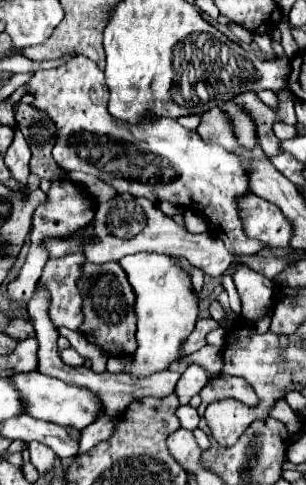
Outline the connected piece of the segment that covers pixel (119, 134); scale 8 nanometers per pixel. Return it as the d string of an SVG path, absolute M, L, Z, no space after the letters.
M75 56L59 70L41 70L27 82L35 94L33 106L45 110L57 124L55 162L67 170L81 170L111 184L117 194L129 192L155 204L167 200L181 208L199 212L211 224L211 232L221 238L229 252L259 254L267 250L263 242L247 238L239 218L239 198L247 196L249 176L241 158L219 144L207 144L195 130L183 128L173 118L147 118L133 126L107 112L109 90L103 72L95 62Z

